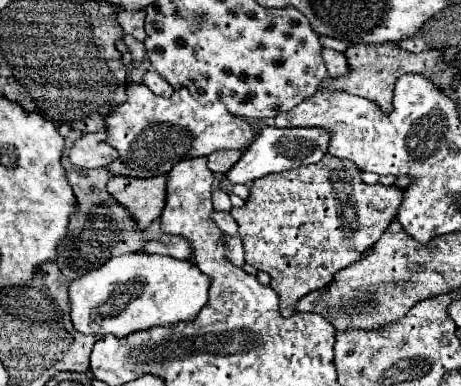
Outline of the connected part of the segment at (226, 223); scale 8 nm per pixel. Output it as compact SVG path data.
M213 212L213 220L217 222L217 226L225 232L225 234L233 234L233 236L239 236L239 228L237 228L237 222L229 216L229 214L223 214L223 212Z

